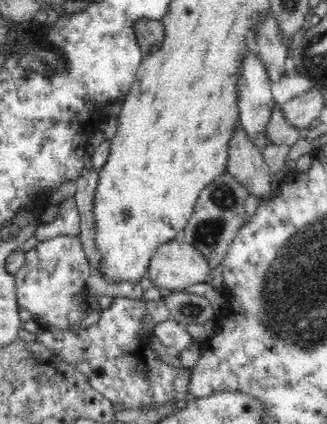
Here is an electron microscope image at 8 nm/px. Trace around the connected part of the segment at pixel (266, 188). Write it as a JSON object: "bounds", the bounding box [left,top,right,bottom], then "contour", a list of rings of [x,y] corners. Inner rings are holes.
{"bounds":[227,121,272,202],"contour":[[[240,121],[237,122],[229,144],[227,173],[232,175],[232,177],[236,177],[236,181],[242,183],[252,195],[260,199],[260,202],[268,201],[272,198],[271,170],[264,160],[263,153],[258,150],[254,141],[248,137],[246,129],[240,124]]]}

